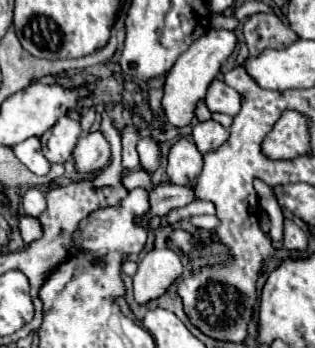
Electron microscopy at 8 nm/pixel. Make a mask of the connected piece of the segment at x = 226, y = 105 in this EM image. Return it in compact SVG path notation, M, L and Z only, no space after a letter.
M215 78L207 90L205 104L209 112L223 112L223 114L235 116L241 108L241 96L231 86Z

